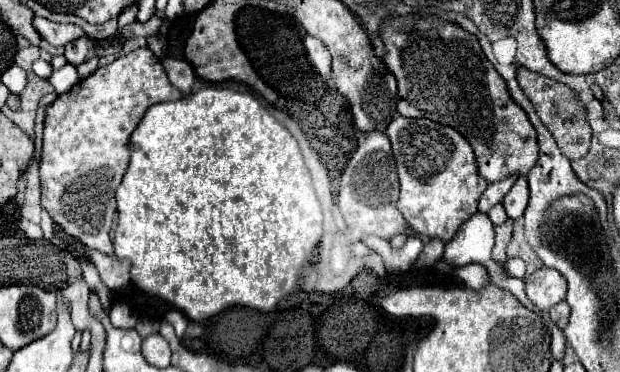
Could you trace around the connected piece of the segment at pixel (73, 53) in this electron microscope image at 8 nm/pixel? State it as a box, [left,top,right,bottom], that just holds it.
[65,37,103,65]

